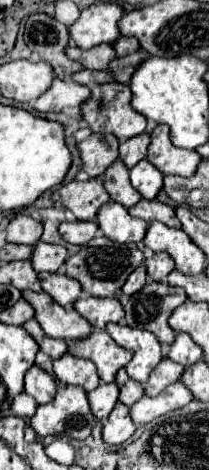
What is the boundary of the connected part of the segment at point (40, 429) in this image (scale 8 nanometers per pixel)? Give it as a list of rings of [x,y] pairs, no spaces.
[[[58,386],[54,400],[38,406],[30,418],[30,426],[38,436],[68,436],[72,440],[88,438],[92,424],[94,416],[80,386]]]

